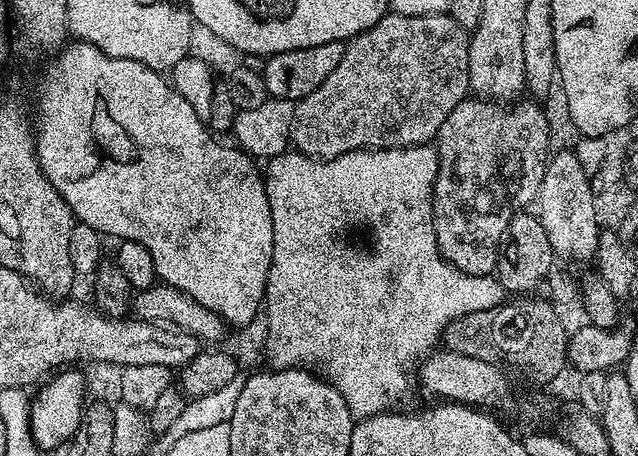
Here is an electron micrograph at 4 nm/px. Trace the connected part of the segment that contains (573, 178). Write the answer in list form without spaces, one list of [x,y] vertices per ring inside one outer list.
[[[574,151],[555,155],[548,160],[543,180],[538,182],[538,219],[558,256],[560,253],[571,261],[594,262],[601,232],[601,213],[597,208],[597,193],[592,178],[581,167]]]

